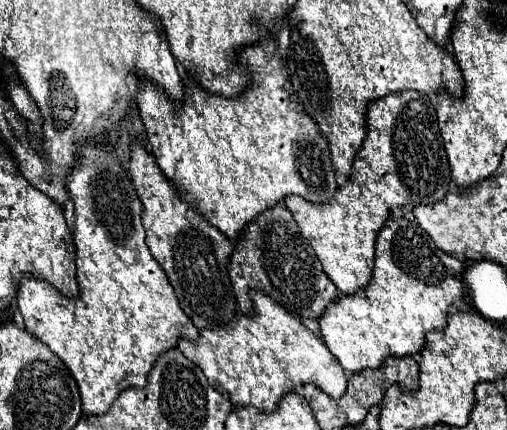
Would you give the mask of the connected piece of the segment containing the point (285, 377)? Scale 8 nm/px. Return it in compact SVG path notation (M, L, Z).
M251 290L251 300L255 314L237 314L229 324L217 328L201 328L197 340L179 340L179 350L191 362L195 362L205 372L207 380L211 380L215 388L221 388L221 392L225 392L235 406L255 406L261 412L273 412L285 392L301 390L303 384L315 384L329 396L341 398L347 388L347 378L341 364L335 360L335 356L331 356L323 340L307 330L307 326L301 320L293 318L281 304L277 304L269 296L263 296L263 292Z

